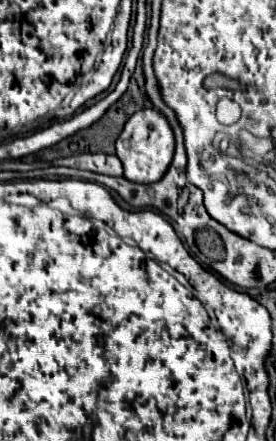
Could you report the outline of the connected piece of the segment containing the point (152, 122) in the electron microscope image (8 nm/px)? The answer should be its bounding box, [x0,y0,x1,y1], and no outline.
[117,107,175,183]

